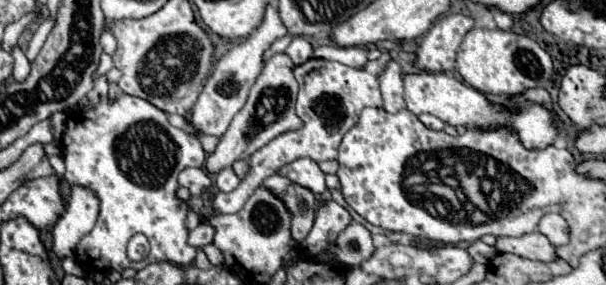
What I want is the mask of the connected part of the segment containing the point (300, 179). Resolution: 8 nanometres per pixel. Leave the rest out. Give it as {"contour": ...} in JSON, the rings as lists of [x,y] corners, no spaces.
{"contour":[[[297,159],[293,163],[287,163],[283,169],[279,169],[279,175],[287,177],[291,183],[311,189],[313,193],[325,191],[325,173],[311,159]]]}

